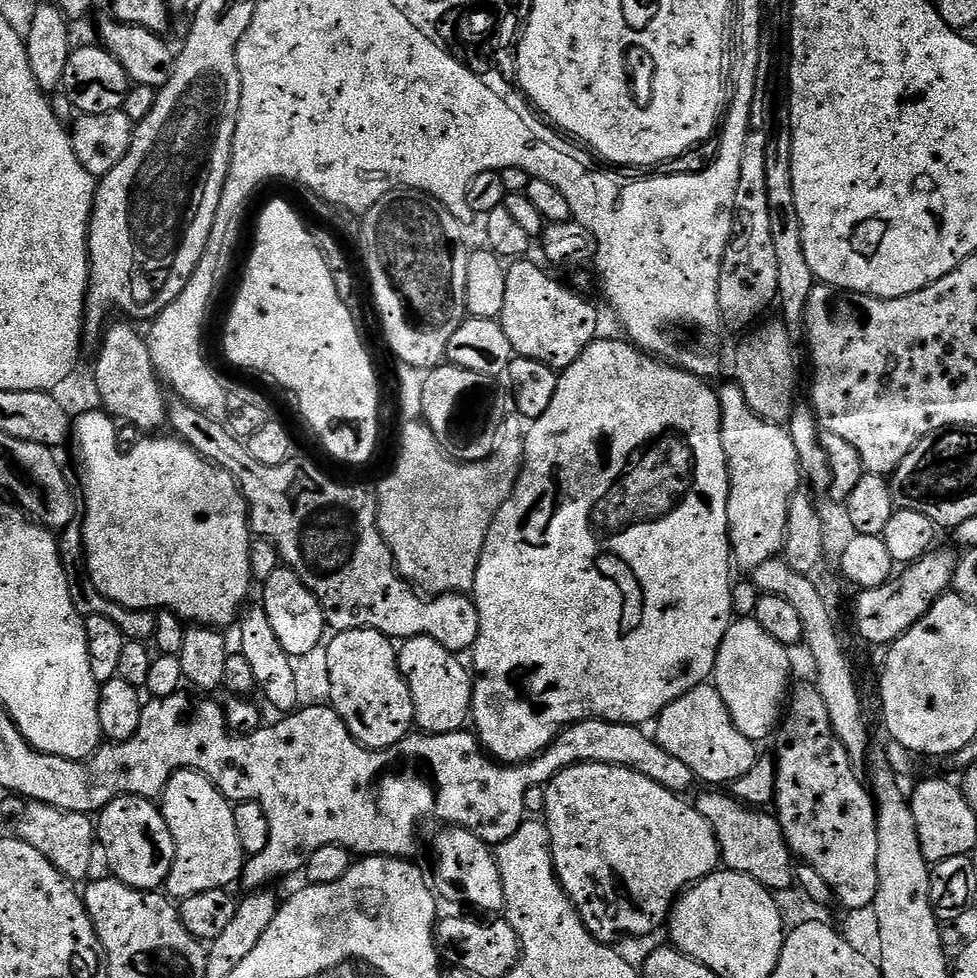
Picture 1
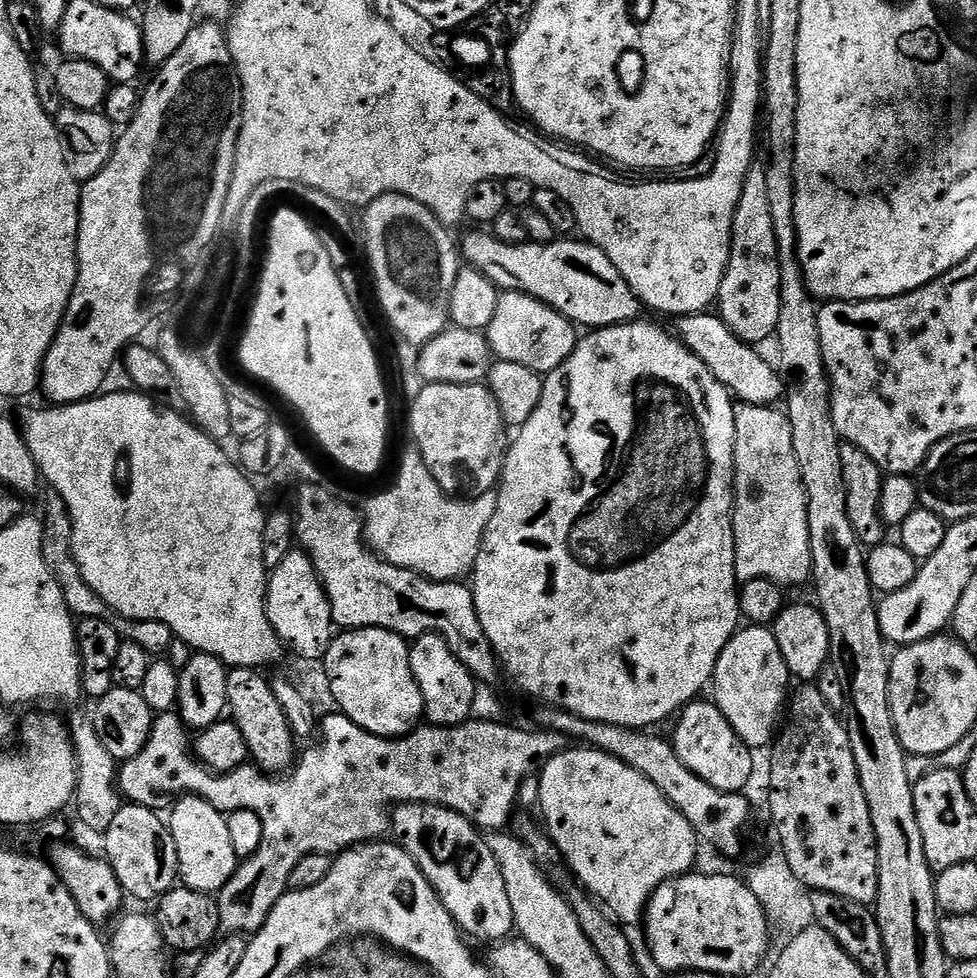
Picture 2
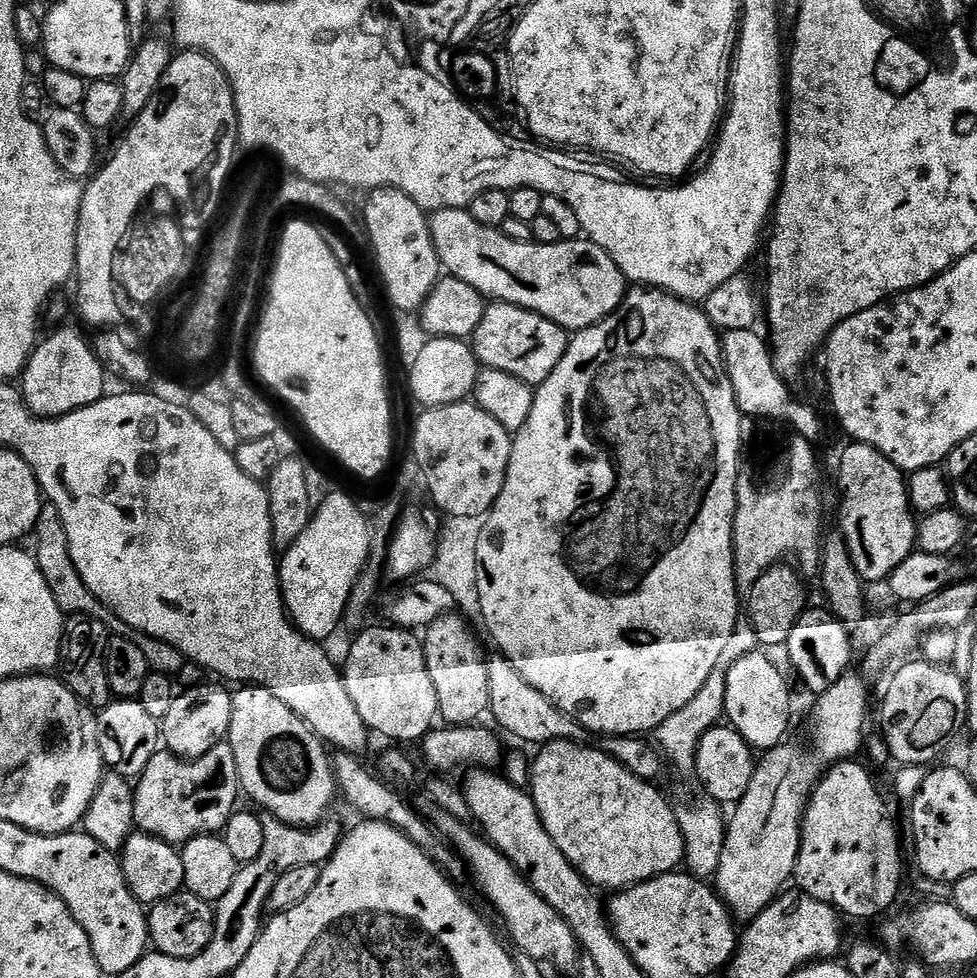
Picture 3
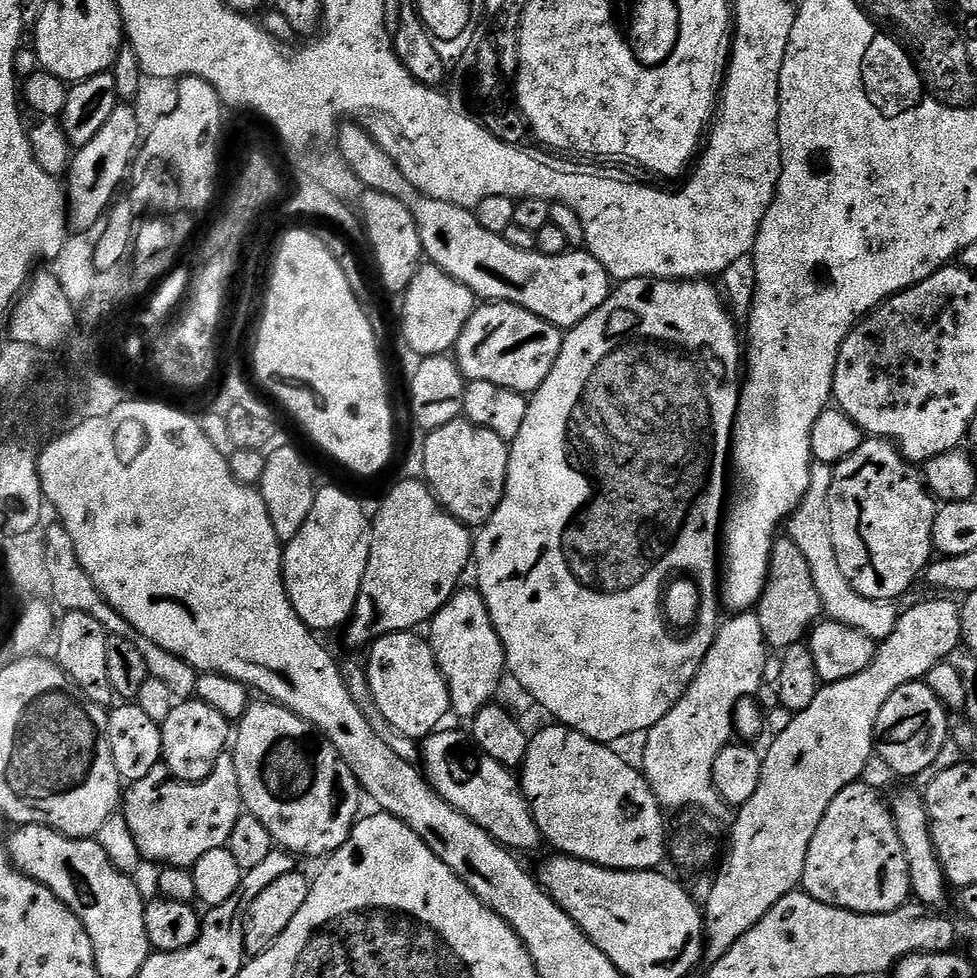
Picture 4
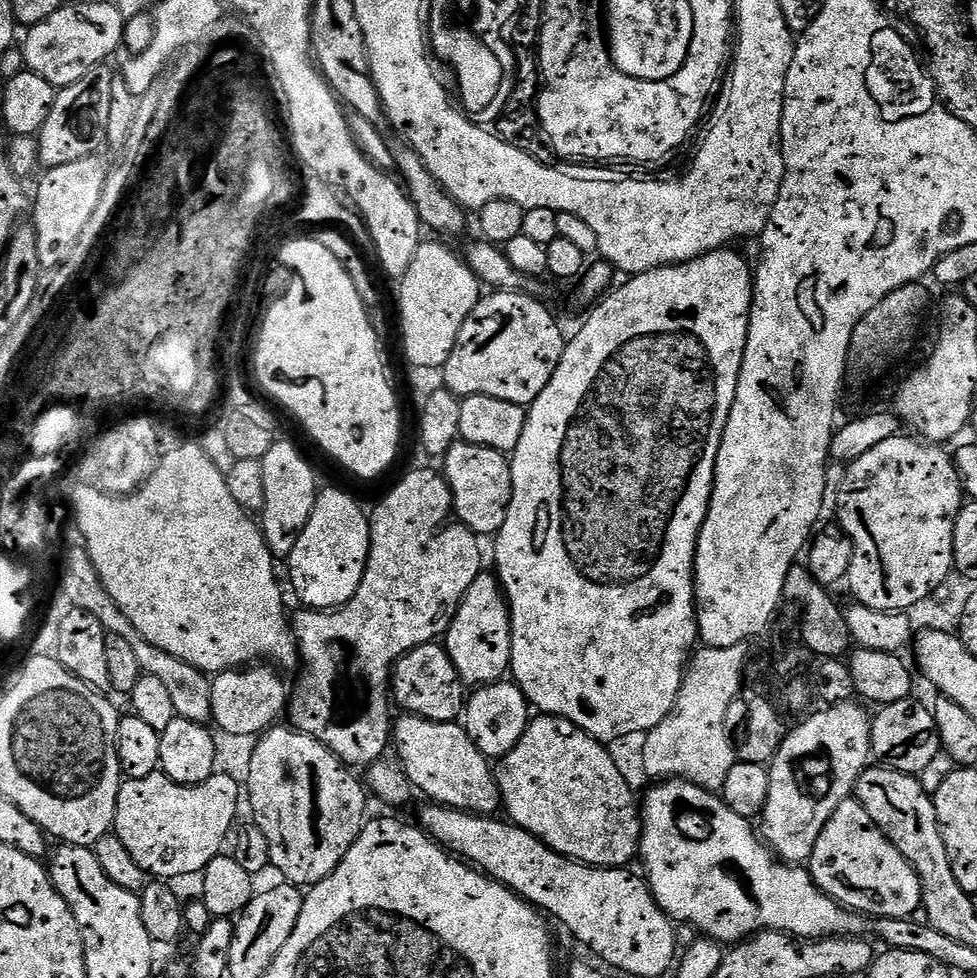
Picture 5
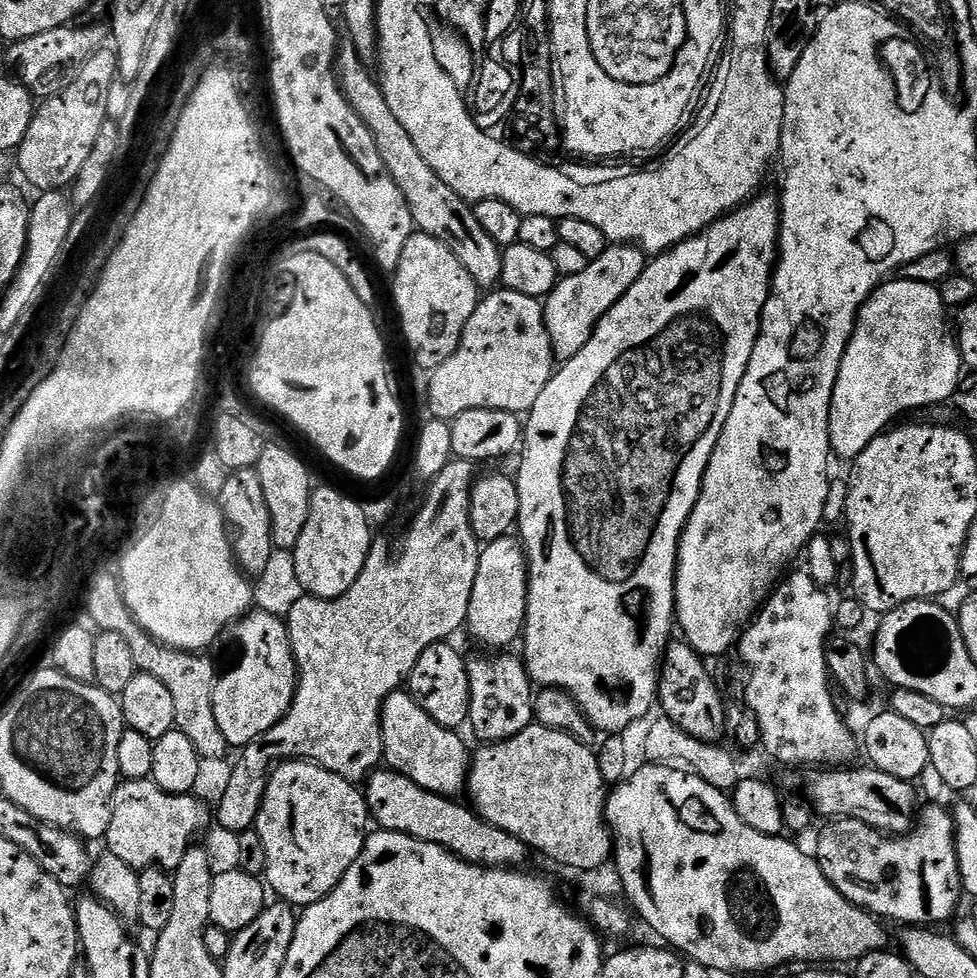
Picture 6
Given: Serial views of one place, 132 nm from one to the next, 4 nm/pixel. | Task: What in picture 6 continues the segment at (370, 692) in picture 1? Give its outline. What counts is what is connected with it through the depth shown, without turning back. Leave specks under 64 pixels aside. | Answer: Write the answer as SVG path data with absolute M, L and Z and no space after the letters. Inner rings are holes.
M448 642L435 644L425 650L422 658L414 662L414 670L406 681L406 691L426 714L430 714L430 718L434 718L434 722L449 730L460 730L469 723L470 678L467 677L465 657L460 657L459 650L450 645Z

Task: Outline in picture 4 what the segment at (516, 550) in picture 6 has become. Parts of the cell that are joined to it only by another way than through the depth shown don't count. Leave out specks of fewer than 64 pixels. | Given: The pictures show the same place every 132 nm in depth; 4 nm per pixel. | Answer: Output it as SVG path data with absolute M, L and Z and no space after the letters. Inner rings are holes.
M472 586L461 587L448 599L446 606L442 606L440 613L432 617L431 628L430 643L448 683L451 711L467 718L476 717L497 699L500 679L506 676L504 647L480 591Z

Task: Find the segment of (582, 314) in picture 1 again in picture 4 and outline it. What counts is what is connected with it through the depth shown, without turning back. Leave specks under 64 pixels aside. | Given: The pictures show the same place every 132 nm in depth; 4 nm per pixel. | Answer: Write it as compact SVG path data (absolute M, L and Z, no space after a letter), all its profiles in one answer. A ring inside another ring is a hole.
M484 302L472 313L454 349L465 381L494 382L506 390L531 394L546 382L564 345L561 329L524 309L505 302Z

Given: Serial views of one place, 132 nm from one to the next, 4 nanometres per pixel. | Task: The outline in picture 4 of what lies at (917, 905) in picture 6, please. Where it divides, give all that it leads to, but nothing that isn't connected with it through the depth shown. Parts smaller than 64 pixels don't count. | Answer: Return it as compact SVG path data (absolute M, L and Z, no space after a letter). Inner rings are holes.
M864 783L846 786L838 794L838 798L830 802L830 810L826 810L806 854L802 888L818 902L835 908L862 914L886 914L909 903L912 896L910 866L906 862L906 850L902 846L896 823L892 821L891 807L870 785Z

